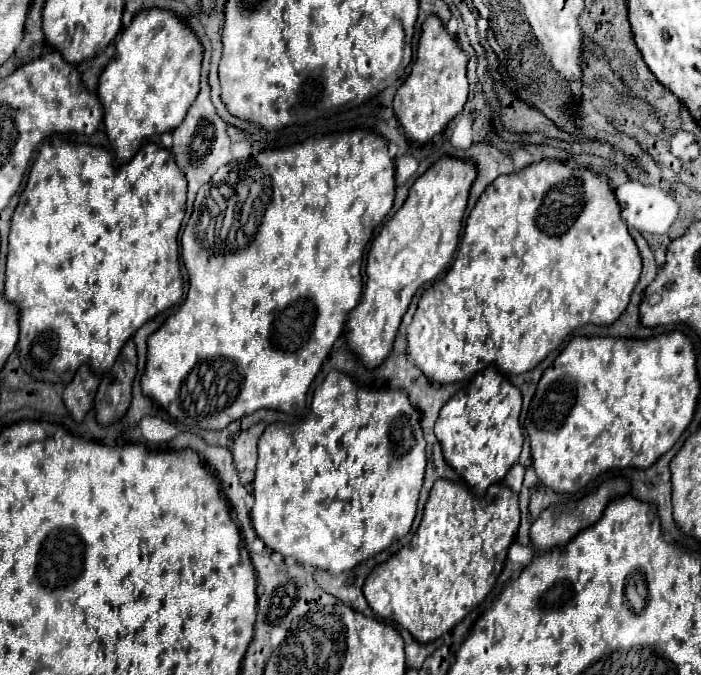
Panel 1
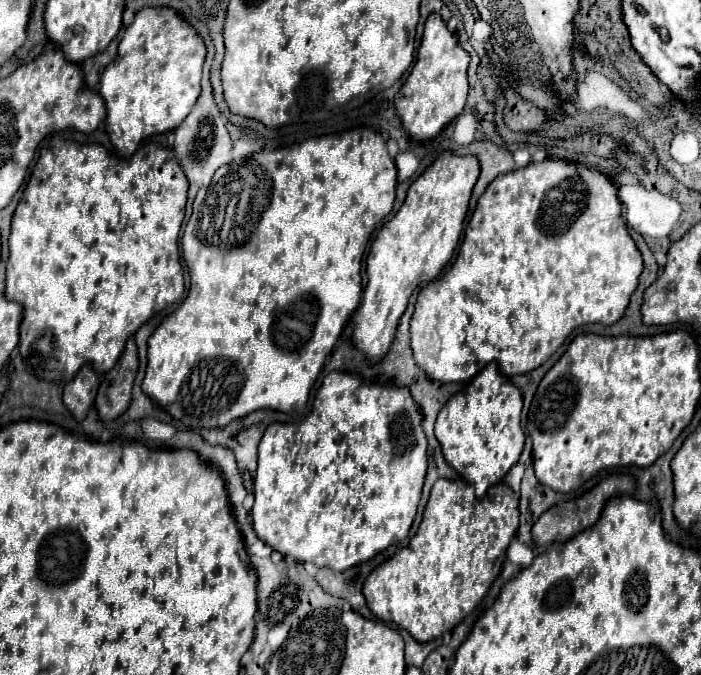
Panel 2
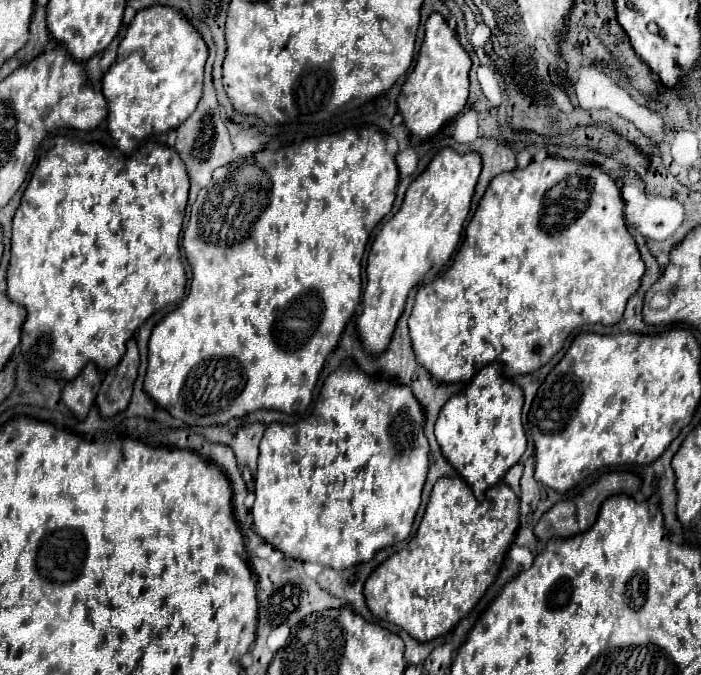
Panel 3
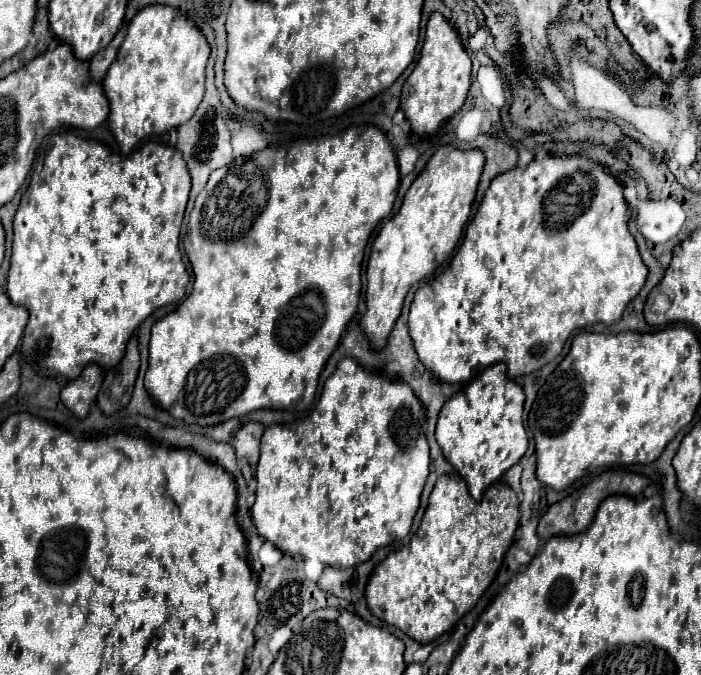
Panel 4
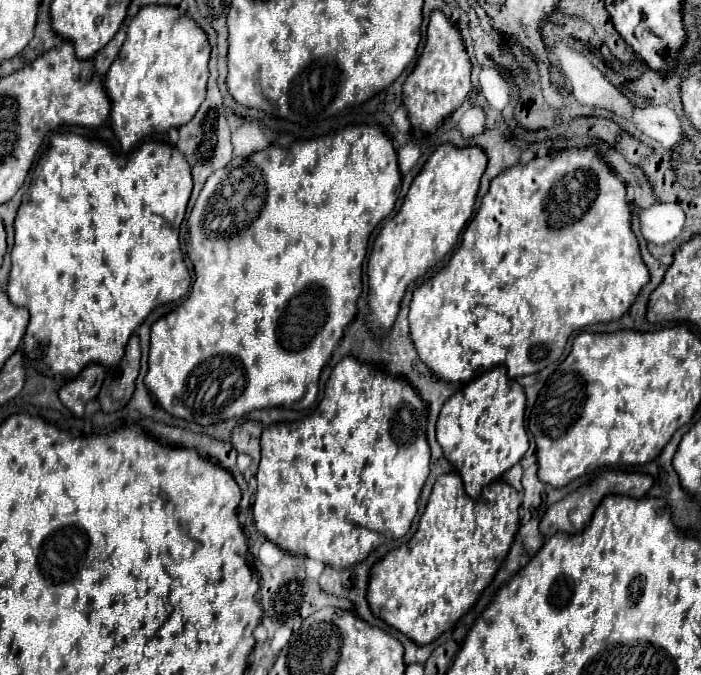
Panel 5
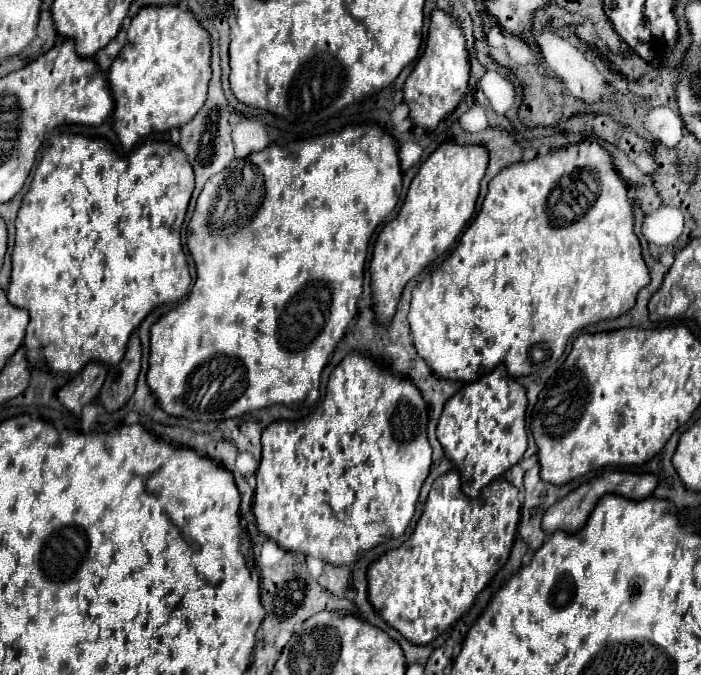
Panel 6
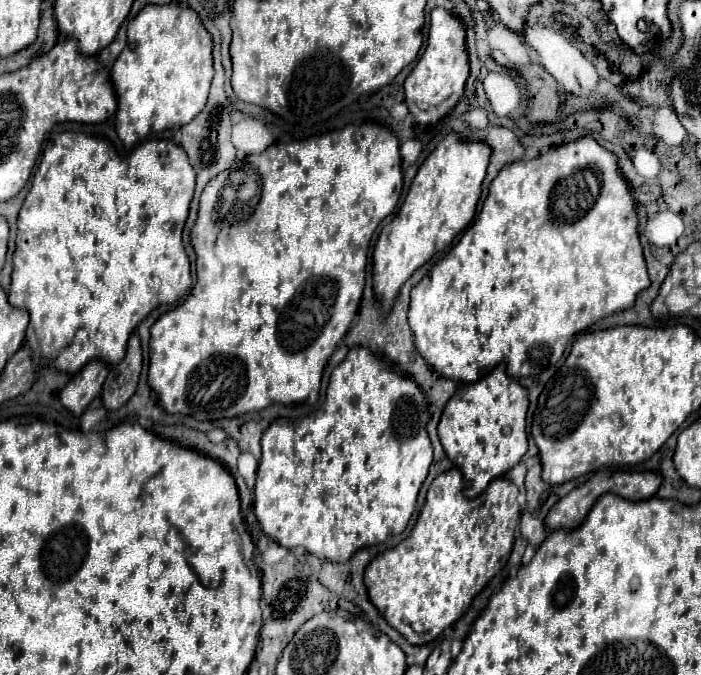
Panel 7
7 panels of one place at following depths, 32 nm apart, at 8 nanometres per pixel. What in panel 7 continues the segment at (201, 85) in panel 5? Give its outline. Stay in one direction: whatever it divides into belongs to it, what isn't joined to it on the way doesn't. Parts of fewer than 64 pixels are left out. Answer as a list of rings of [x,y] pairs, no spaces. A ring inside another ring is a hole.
[[[148,4],[128,24],[128,42],[120,52],[118,60],[110,68],[110,80],[118,98],[118,110],[114,116],[116,132],[126,146],[132,150],[136,142],[146,138],[152,130],[170,130],[188,124],[188,120],[200,114],[208,98],[212,82],[212,36],[202,26],[198,14],[184,4]]]

